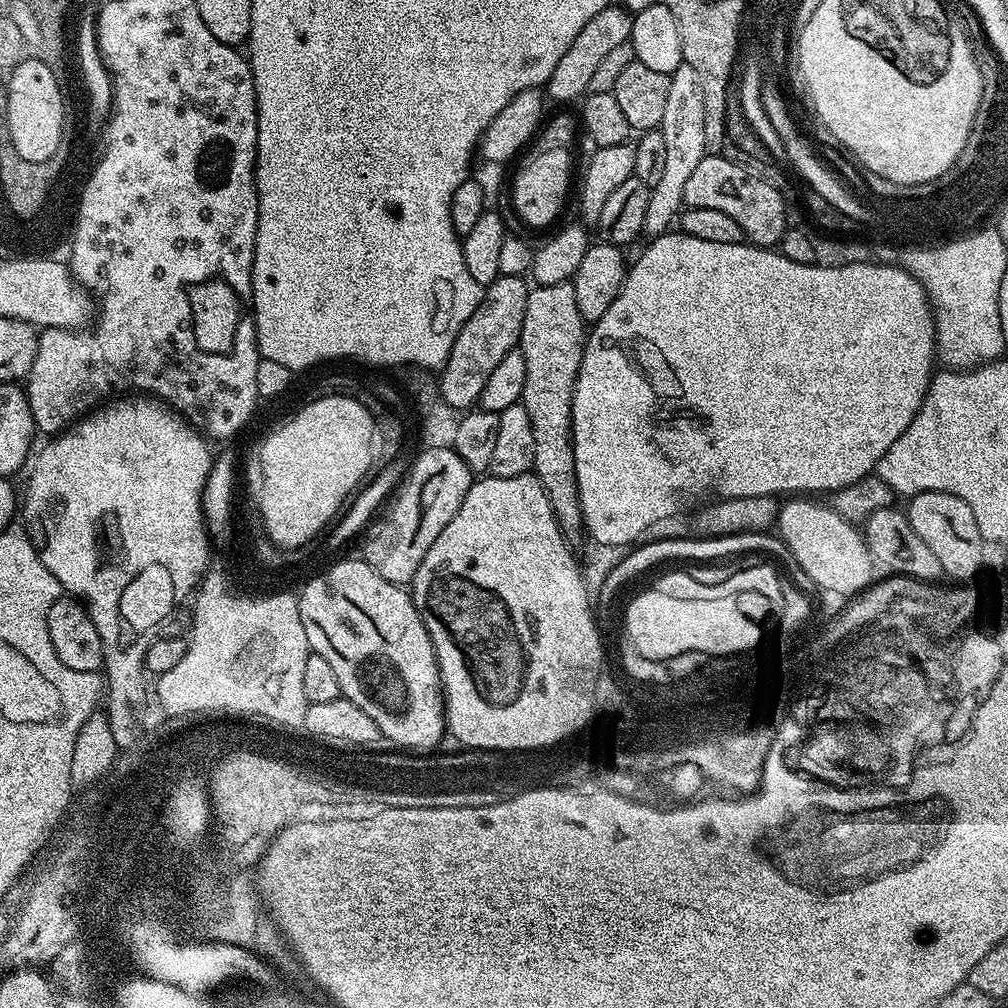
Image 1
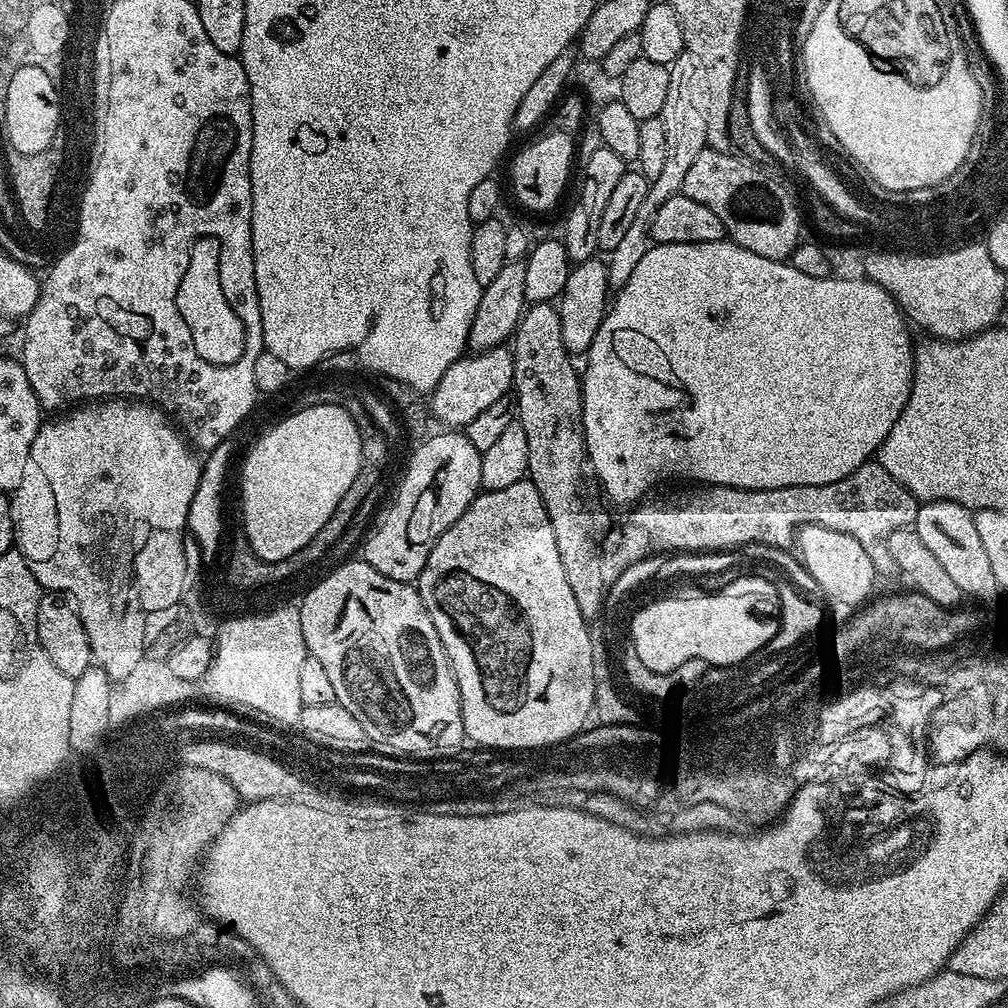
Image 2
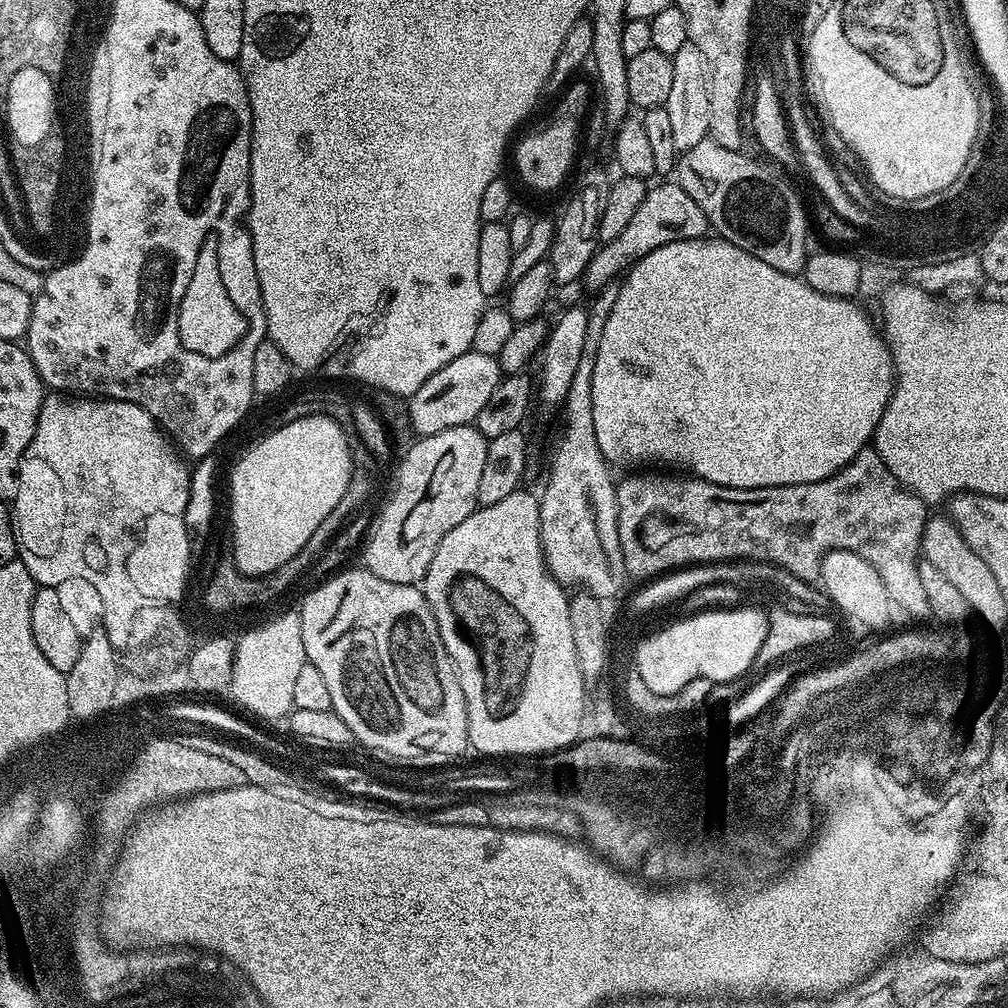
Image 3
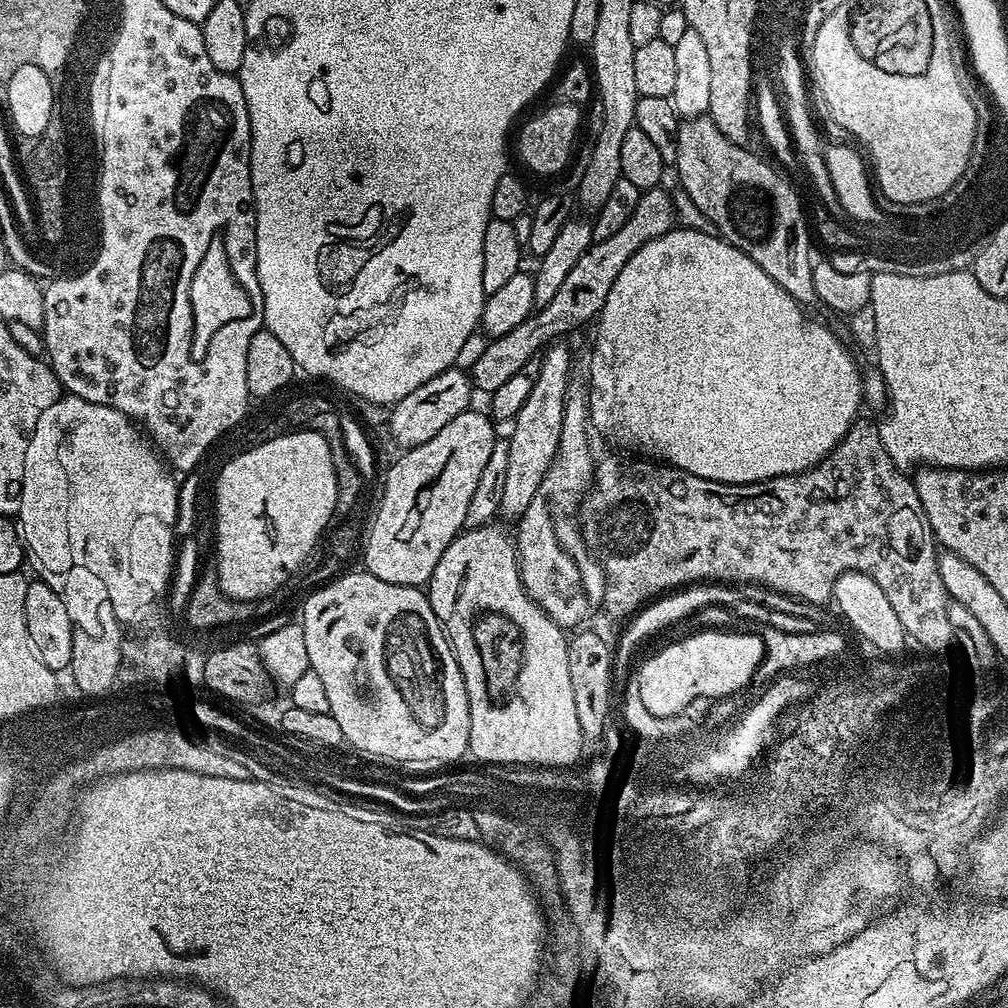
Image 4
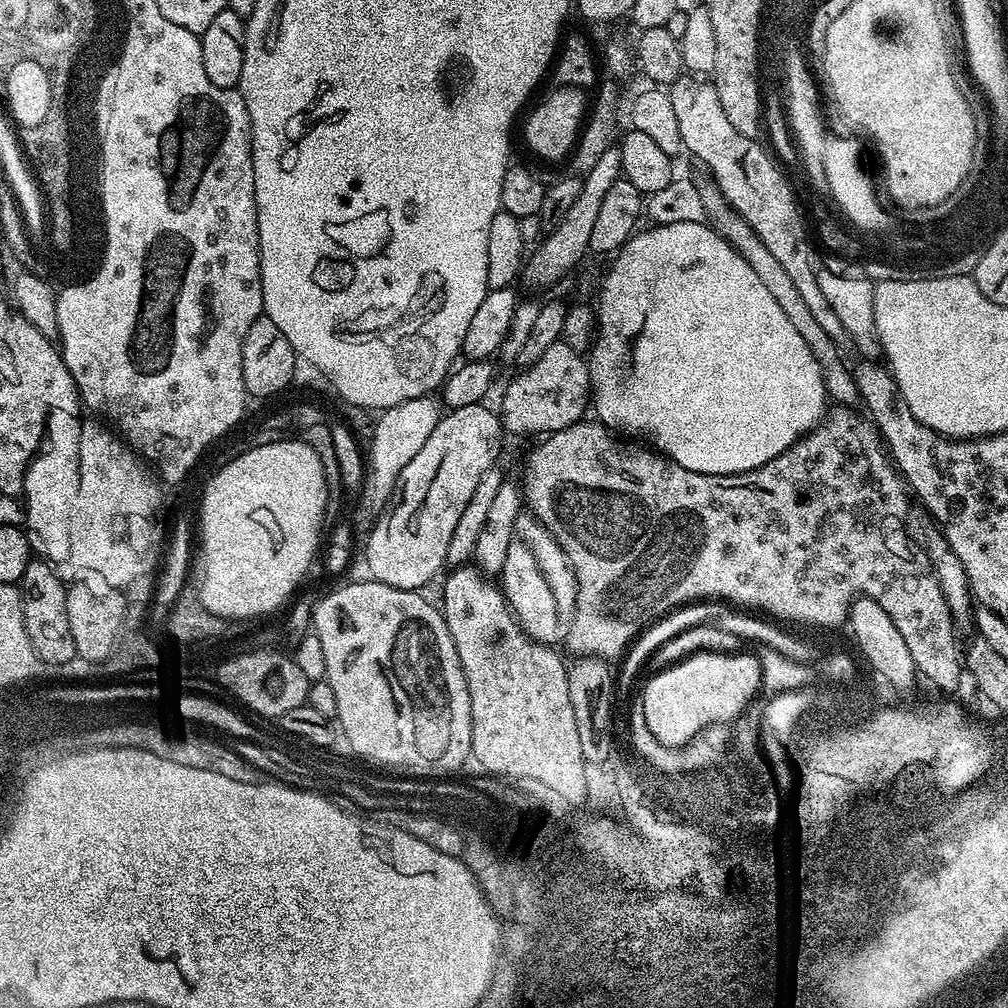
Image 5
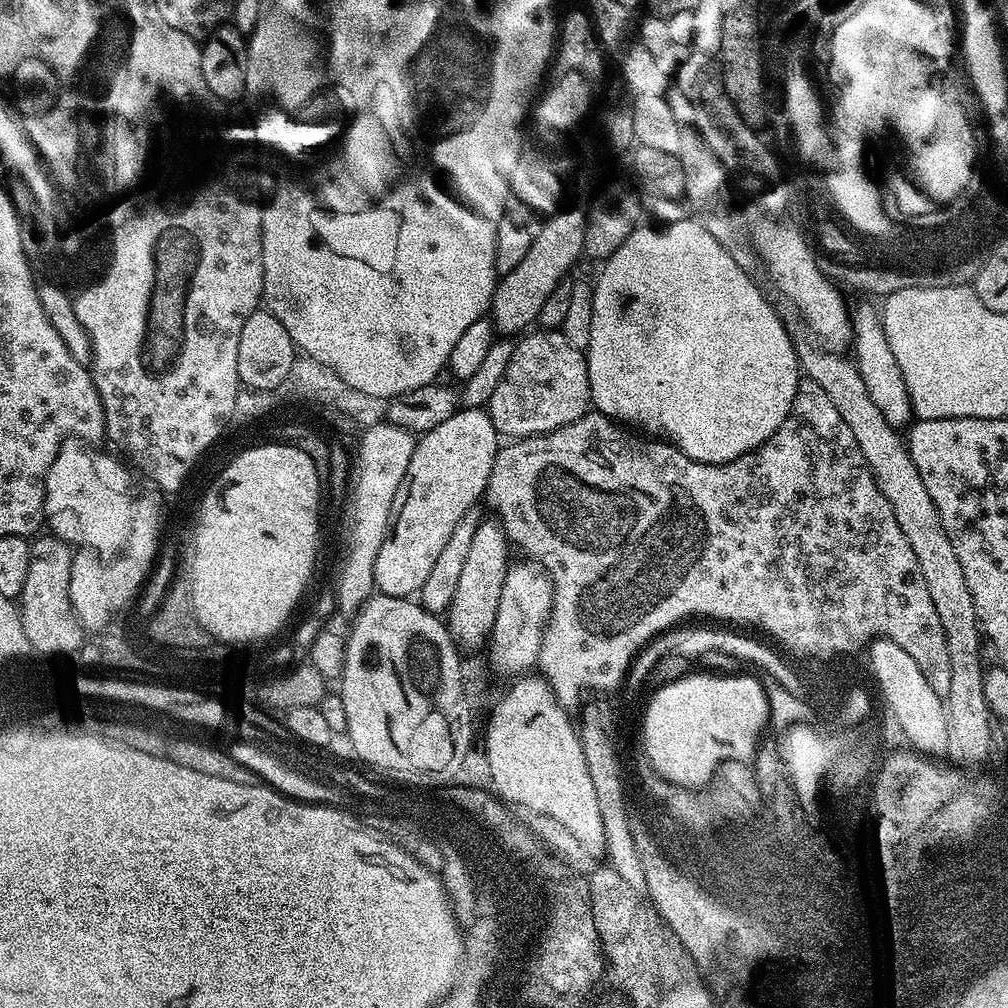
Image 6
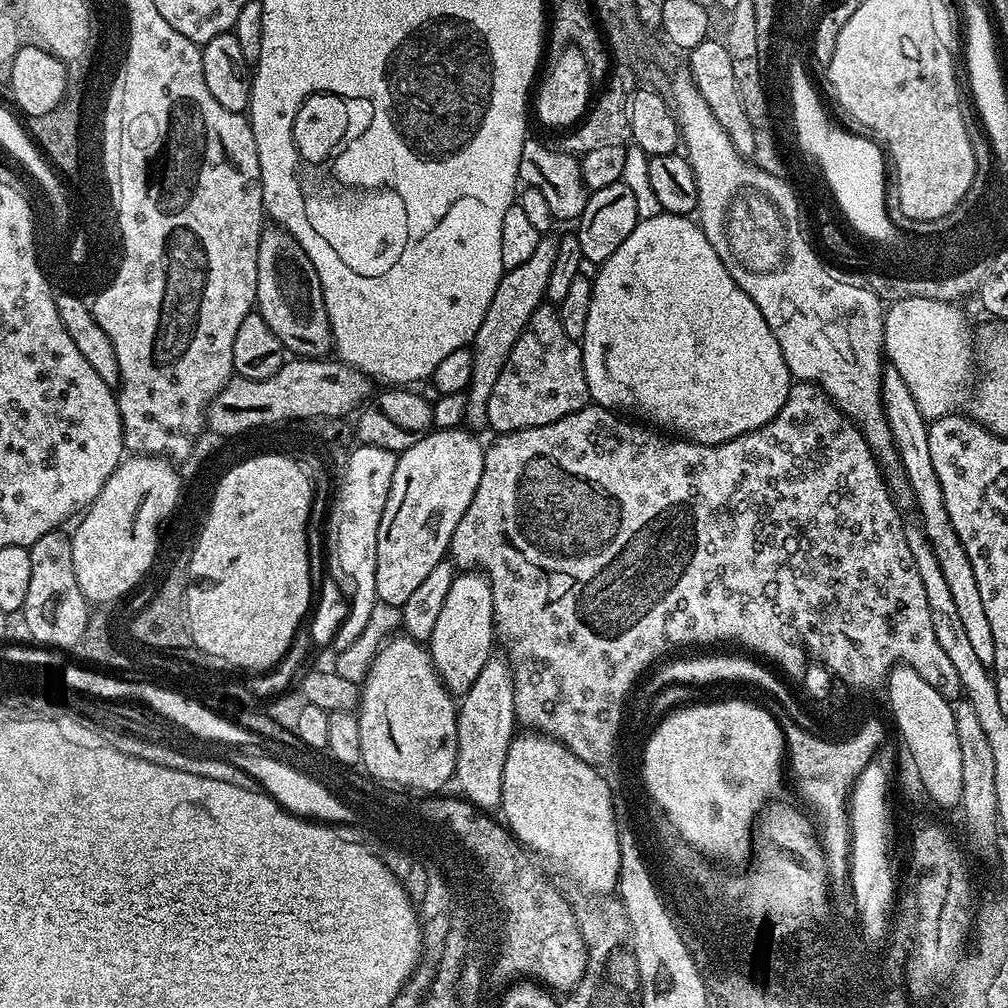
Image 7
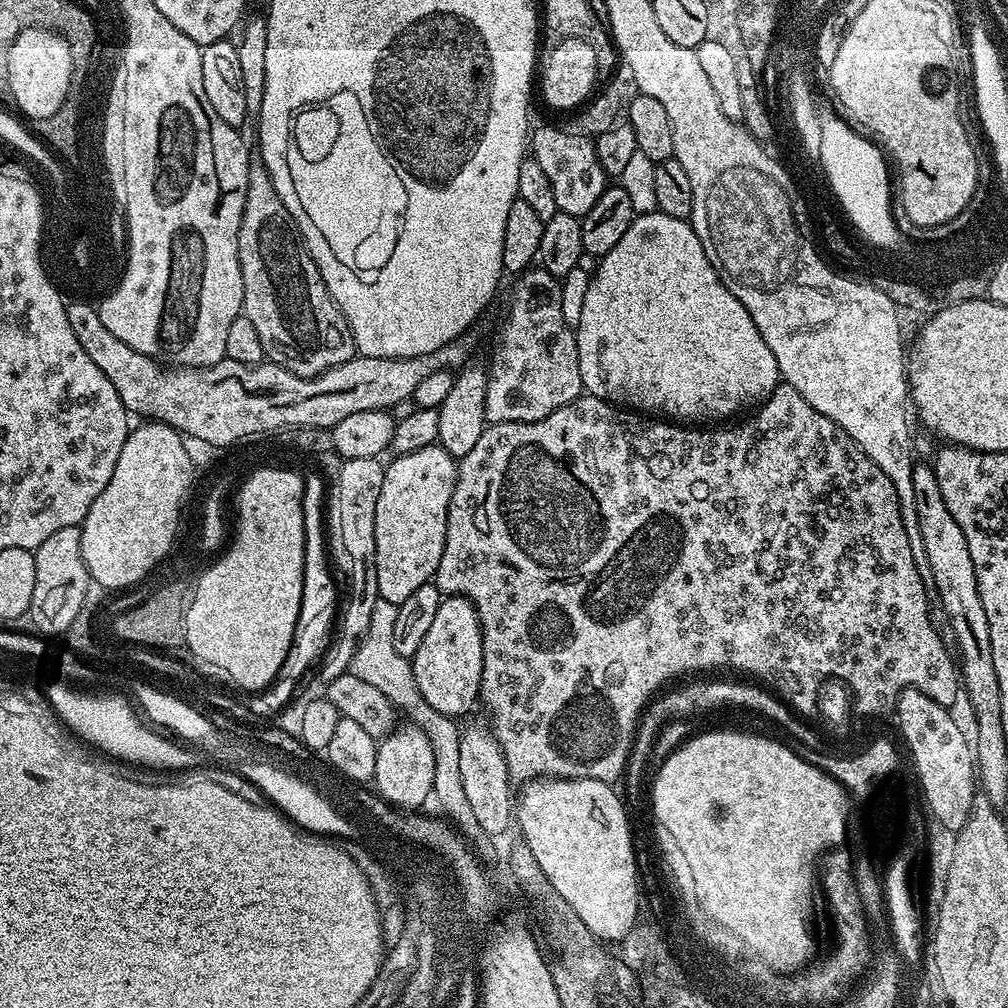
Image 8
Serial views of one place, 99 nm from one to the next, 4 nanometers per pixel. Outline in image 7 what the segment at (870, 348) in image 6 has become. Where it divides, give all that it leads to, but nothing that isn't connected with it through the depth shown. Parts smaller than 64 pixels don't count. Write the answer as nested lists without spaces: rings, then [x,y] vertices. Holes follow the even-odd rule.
[[[891,366],[885,367],[884,376],[880,380],[880,393],[884,403],[884,417],[890,426],[892,441],[896,446],[896,453],[900,459],[899,467],[906,479],[907,489],[914,497],[914,506],[920,510],[919,521],[922,523],[924,534],[930,546],[932,553],[938,558],[938,566],[942,566],[942,575],[946,577],[946,583],[950,586],[950,595],[954,597],[954,603],[958,610],[958,618],[962,618],[962,626],[966,626],[966,634],[970,641],[970,647],[974,654],[982,658],[985,662],[991,662],[994,658],[994,634],[990,630],[990,618],[986,618],[986,609],[982,606],[982,598],[978,595],[978,582],[974,579],[974,570],[970,566],[970,558],[958,538],[954,534],[954,526],[950,522],[950,514],[946,514],[946,498],[942,498],[942,486],[938,482],[938,474],[934,474],[934,465],[930,458],[930,438],[928,437],[929,421],[924,419],[922,410],[918,410],[918,402],[914,402],[914,394],[910,394],[910,386],[906,386],[906,380],[898,370]]]

